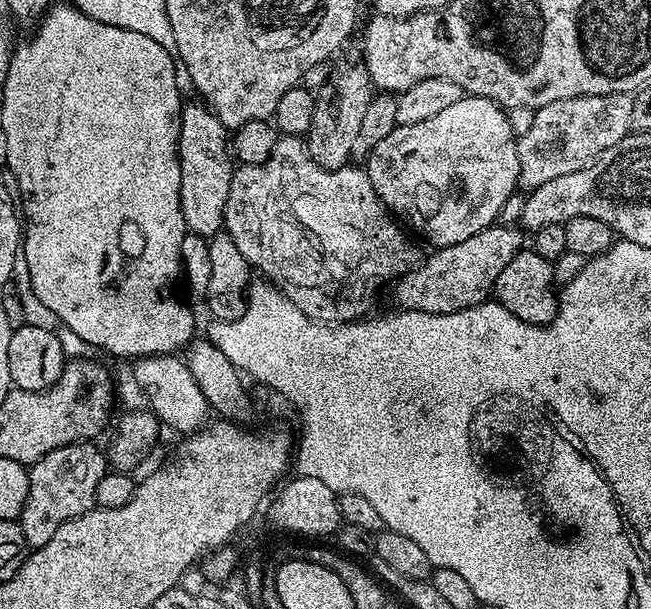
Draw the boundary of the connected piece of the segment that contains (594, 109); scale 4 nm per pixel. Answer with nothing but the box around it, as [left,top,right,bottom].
[516,92,632,190]

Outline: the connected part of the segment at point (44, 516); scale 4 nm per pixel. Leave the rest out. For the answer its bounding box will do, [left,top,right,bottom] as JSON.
[18,442,110,549]

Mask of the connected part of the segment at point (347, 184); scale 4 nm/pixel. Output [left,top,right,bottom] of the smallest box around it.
[223,135,422,326]

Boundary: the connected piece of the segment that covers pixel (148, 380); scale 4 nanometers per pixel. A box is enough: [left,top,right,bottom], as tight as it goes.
[132,353,210,434]

